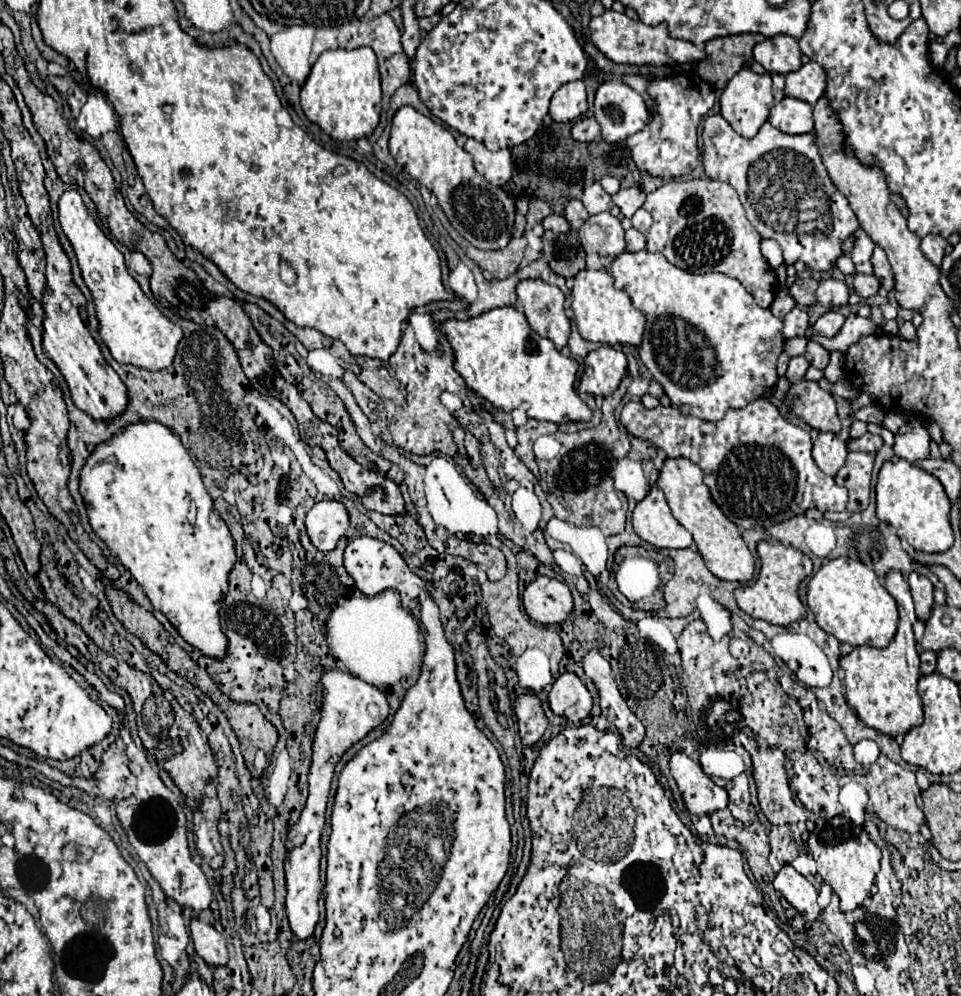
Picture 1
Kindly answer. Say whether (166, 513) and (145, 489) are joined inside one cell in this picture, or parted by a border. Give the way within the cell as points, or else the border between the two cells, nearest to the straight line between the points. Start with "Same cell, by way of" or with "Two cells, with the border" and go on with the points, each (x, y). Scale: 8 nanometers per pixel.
Same cell, by way of (150, 505)

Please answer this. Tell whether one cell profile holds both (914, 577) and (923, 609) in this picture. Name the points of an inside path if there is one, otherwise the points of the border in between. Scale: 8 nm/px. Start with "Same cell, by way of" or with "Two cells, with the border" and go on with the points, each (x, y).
Same cell, by way of (920, 598)

